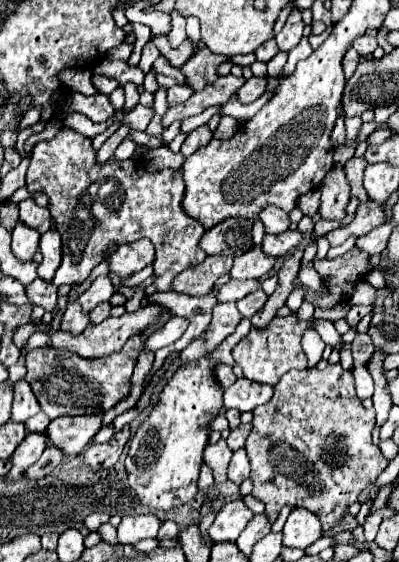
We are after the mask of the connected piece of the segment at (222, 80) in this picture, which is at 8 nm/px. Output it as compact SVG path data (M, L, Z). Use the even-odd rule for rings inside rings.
M234 75L218 77L210 87L206 87L202 91L196 91L186 103L170 107L168 113L162 119L164 127L168 127L176 119L186 119L186 117L198 115L212 105L226 103L230 99L230 95L234 95L240 89L240 85L244 85L244 77L234 77Z

